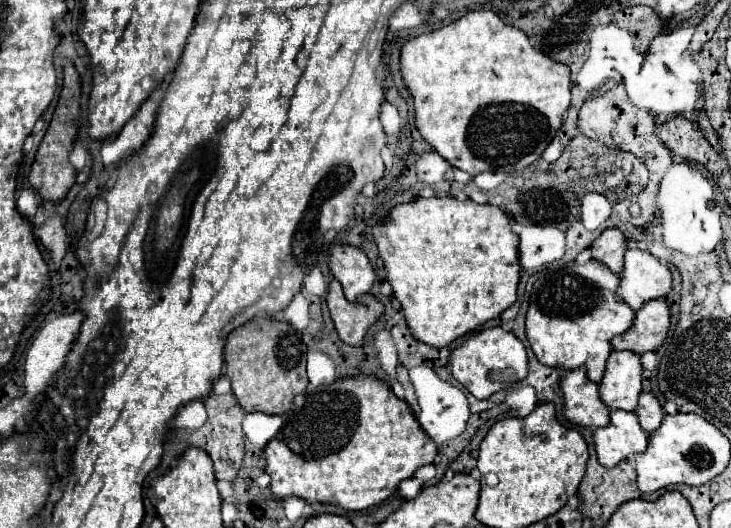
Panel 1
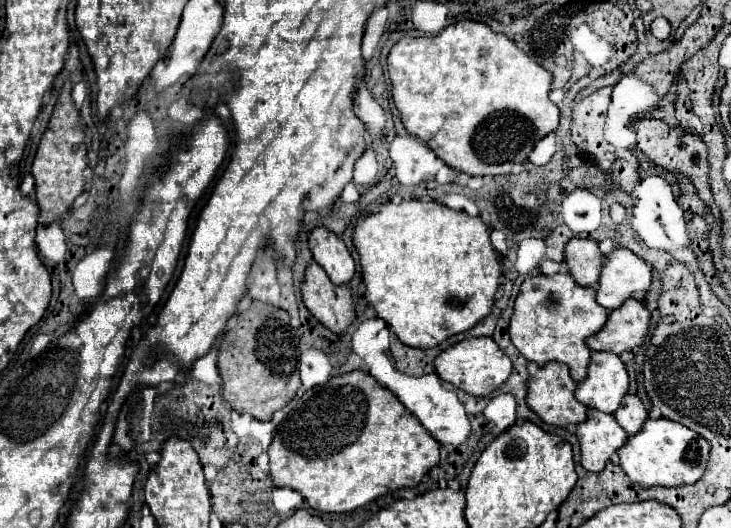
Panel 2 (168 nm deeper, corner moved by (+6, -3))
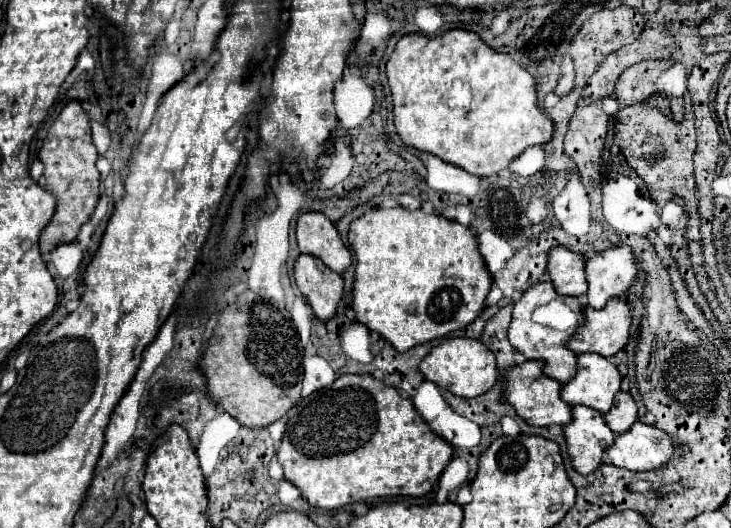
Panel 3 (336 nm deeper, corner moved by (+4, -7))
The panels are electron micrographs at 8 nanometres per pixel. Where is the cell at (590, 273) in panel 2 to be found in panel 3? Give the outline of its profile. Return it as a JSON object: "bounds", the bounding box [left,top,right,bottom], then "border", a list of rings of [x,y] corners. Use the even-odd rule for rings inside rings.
{"bounds":[548,247,586,297],"border":[[[566,247],[548,251],[548,275],[558,295],[580,297],[586,295],[586,267],[584,257]]]}

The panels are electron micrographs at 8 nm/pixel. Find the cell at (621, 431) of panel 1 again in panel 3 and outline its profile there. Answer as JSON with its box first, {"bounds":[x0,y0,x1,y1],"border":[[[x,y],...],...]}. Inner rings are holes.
{"bounds":[562,407,614,475],"border":[[[572,407],[572,421],[562,427],[568,445],[572,467],[588,475],[602,463],[604,449],[614,443],[614,433],[604,423],[602,413],[590,411],[588,407]]]}

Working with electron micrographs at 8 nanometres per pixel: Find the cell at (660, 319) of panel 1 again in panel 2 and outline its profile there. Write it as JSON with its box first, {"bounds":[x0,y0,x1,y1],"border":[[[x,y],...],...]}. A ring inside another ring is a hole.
{"bounds":[586,299,650,355],"border":[[[628,299],[620,309],[612,311],[602,331],[592,335],[586,343],[592,351],[610,351],[622,355],[646,341],[650,329],[650,311],[642,301]]]}

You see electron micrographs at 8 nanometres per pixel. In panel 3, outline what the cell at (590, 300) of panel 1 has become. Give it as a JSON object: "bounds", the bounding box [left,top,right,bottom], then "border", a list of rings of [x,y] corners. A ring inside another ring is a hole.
{"bounds":[508,281,584,383],"border":[[[550,281],[536,283],[524,291],[524,295],[514,303],[512,323],[508,329],[508,339],[516,351],[526,359],[544,361],[544,375],[568,383],[576,373],[576,355],[564,347],[564,341],[582,325],[584,301],[578,297],[564,297],[554,291]]]}

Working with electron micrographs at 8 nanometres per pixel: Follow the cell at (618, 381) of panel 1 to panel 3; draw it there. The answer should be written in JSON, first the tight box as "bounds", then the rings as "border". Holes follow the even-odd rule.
{"bounds":[560,353,620,413],"border":[[[596,353],[578,355],[578,373],[562,385],[560,397],[568,405],[586,405],[606,413],[614,395],[620,391],[620,373],[616,365]]]}

